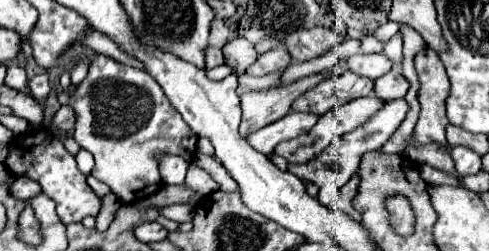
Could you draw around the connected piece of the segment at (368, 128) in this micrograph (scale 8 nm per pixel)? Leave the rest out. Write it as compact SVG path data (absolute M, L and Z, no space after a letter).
M391 100L391 102L385 102L383 108L373 116L373 120L367 120L365 124L361 124L359 128L355 128L353 132L337 138L321 156L317 156L315 160L307 162L307 164L291 164L289 166L289 172L293 172L295 176L299 178L305 178L313 184L319 186L319 193L317 199L324 206L329 206L331 200L325 200L321 194L329 194L329 196L335 196L339 192L341 186L347 184L347 180L359 170L359 160L363 158L363 152L373 152L377 148L381 148L389 136L395 132L395 128L403 122L405 114L407 114L409 106L405 100Z

